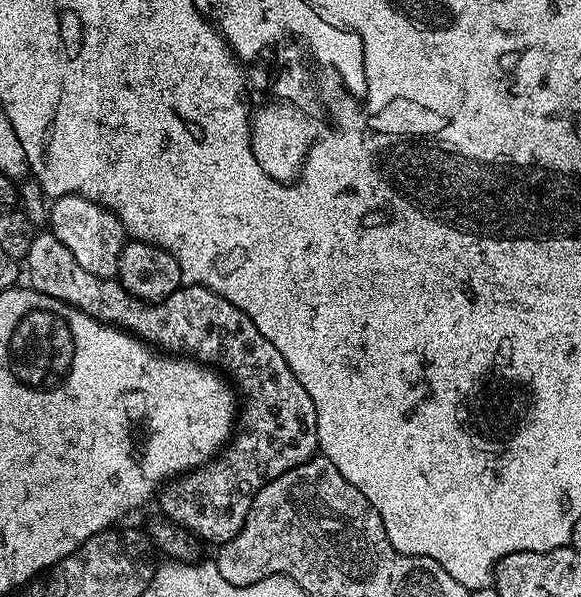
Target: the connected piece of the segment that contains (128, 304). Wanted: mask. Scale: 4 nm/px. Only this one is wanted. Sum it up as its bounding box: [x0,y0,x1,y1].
[23,232,318,543]

